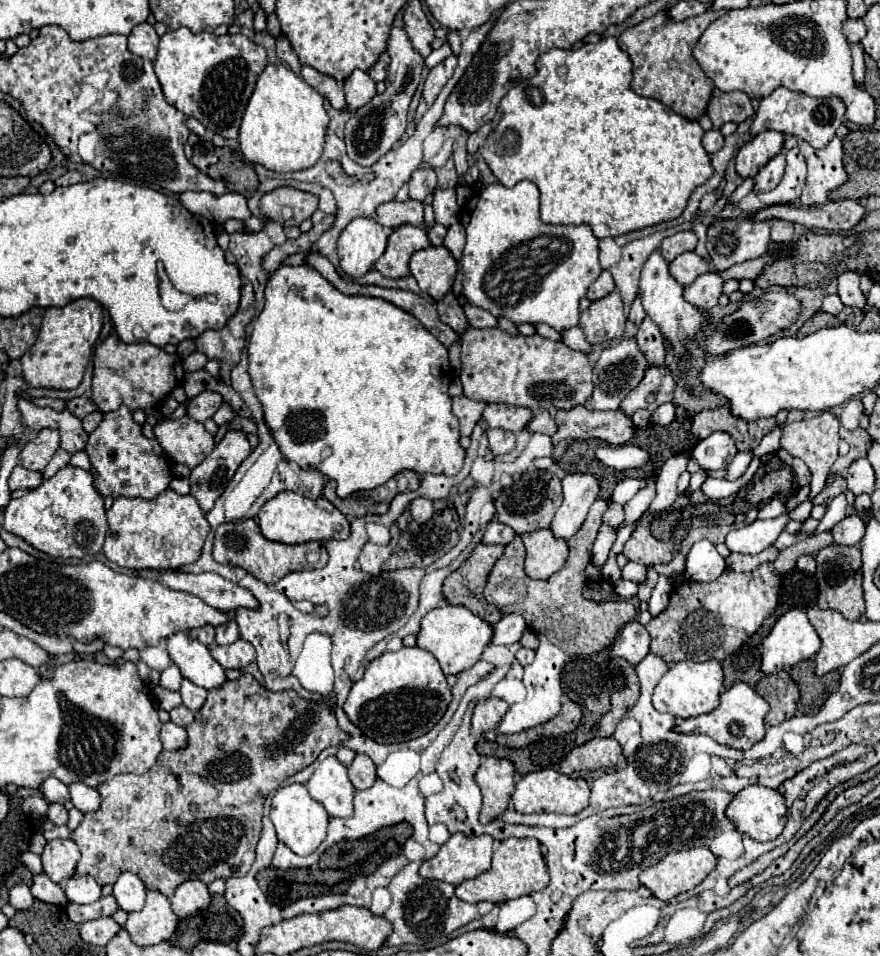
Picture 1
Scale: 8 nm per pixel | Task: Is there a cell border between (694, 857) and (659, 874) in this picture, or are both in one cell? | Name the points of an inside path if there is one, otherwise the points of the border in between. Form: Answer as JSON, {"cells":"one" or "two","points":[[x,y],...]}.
{"cells":"one","points":[[678,871]]}

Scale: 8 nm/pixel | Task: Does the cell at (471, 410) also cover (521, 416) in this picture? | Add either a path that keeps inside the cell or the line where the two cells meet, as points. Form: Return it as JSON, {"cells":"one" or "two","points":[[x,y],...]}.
{"cells":"two","points":[[482,422],[481,416],[483,410],[485,409],[486,403]]}

